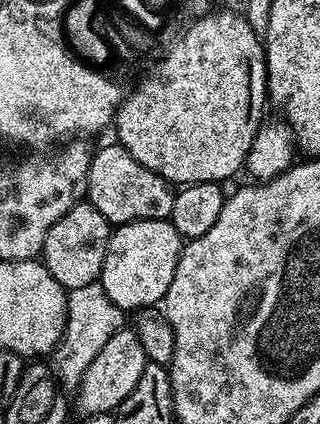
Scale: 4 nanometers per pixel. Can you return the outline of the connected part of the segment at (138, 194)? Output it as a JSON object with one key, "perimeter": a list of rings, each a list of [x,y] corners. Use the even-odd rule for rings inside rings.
{"perimeter":[[[120,144],[105,146],[90,160],[87,201],[114,227],[139,220],[168,218],[173,207],[174,187],[151,168],[139,164]]]}

